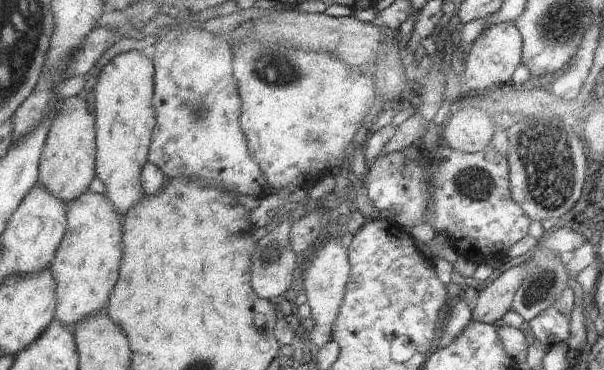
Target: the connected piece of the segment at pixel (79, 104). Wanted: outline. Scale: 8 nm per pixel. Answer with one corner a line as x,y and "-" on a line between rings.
83,95
65,98
59,114
45,140
44,153
40,160
41,174
39,184
49,186
57,198
65,198
65,204
83,196
91,182
97,177
97,130
96,114
89,112

